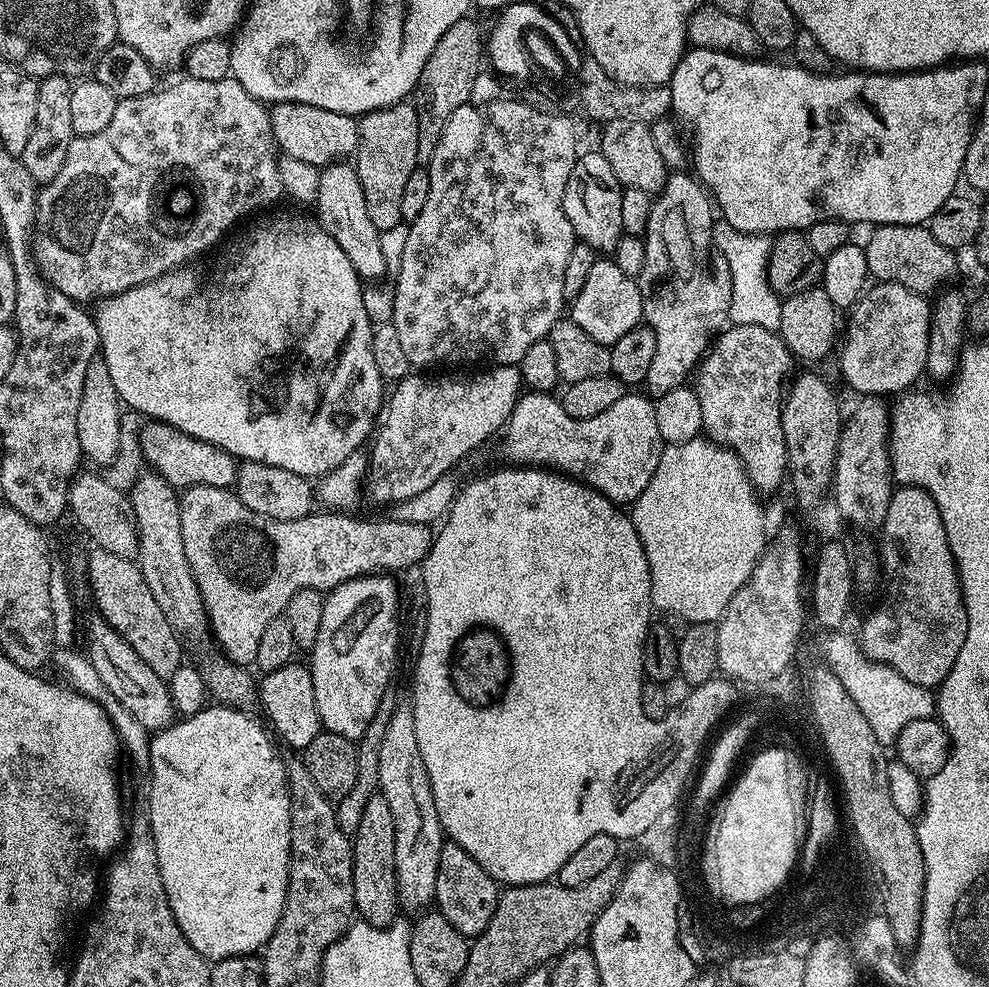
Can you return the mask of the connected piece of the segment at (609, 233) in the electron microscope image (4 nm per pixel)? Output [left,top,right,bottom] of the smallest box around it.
[564,150,624,254]

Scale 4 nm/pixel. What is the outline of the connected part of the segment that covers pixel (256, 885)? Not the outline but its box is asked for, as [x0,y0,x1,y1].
[148,706,292,962]

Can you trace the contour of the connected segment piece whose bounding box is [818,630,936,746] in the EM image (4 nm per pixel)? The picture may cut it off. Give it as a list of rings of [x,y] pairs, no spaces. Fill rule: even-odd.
[[[832,630],[822,634],[824,636],[818,642],[823,658],[821,661],[842,682],[882,746],[893,745],[898,734],[910,722],[929,720],[935,715],[935,695],[929,689],[903,678],[892,667],[866,659],[859,643],[842,633]]]

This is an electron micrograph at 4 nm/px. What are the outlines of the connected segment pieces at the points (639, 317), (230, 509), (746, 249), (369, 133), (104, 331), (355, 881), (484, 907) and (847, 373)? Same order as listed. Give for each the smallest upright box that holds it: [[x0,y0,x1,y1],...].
[[570,258,644,346],[179,486,434,666],[712,222,781,332],[354,102,420,234],[94,216,386,478],[351,794,399,928],[434,842,498,938],[838,282,932,397]]

